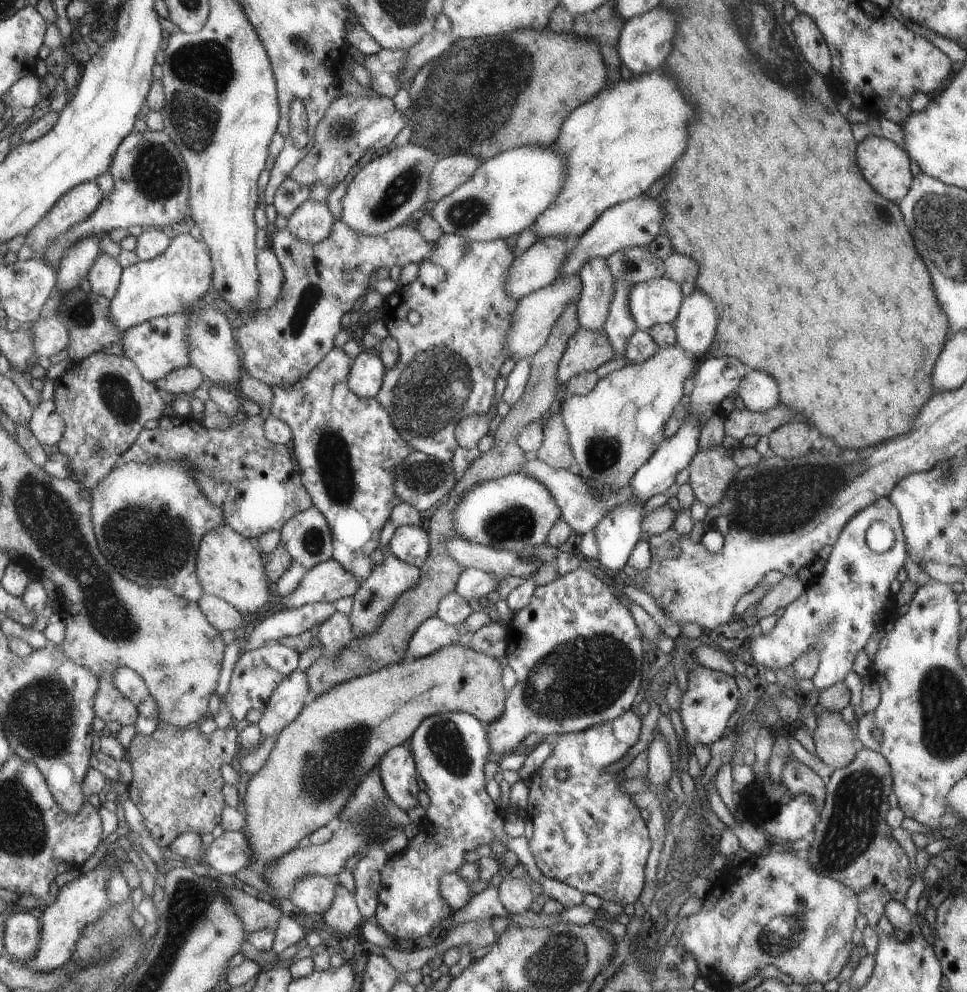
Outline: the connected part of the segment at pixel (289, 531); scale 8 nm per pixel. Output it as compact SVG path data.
M315 506L297 512L280 534L287 552L307 571L334 558L332 526L325 514Z

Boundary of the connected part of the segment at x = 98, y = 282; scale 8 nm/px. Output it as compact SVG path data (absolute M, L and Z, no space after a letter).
M102 253L88 275L92 290L112 300L121 285L124 270L118 258Z

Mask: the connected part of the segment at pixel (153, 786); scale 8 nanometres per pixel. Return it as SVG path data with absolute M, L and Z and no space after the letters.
M159 724L151 736L141 732L134 736L128 752L134 769L134 778L126 793L143 816L143 825L158 847L168 848L185 832L207 834L221 824L221 814L225 810L223 796L223 774L221 766L231 764L240 747L240 730L242 726L233 724L227 730L216 728L210 734L199 731L195 725L187 728L175 728L171 724Z

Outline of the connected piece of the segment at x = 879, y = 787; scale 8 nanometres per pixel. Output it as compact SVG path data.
M859 747L858 752L845 767L835 769L827 779L823 806L819 810L819 820L814 827L814 836L806 851L807 860L815 866L817 874L823 878L839 881L847 886L859 898L861 915L871 928L876 925L884 914L884 907L889 900L903 903L905 892L911 884L909 878L909 862L903 854L901 846L893 839L891 828L885 824L887 812L887 796L891 792L891 766L880 753Z

